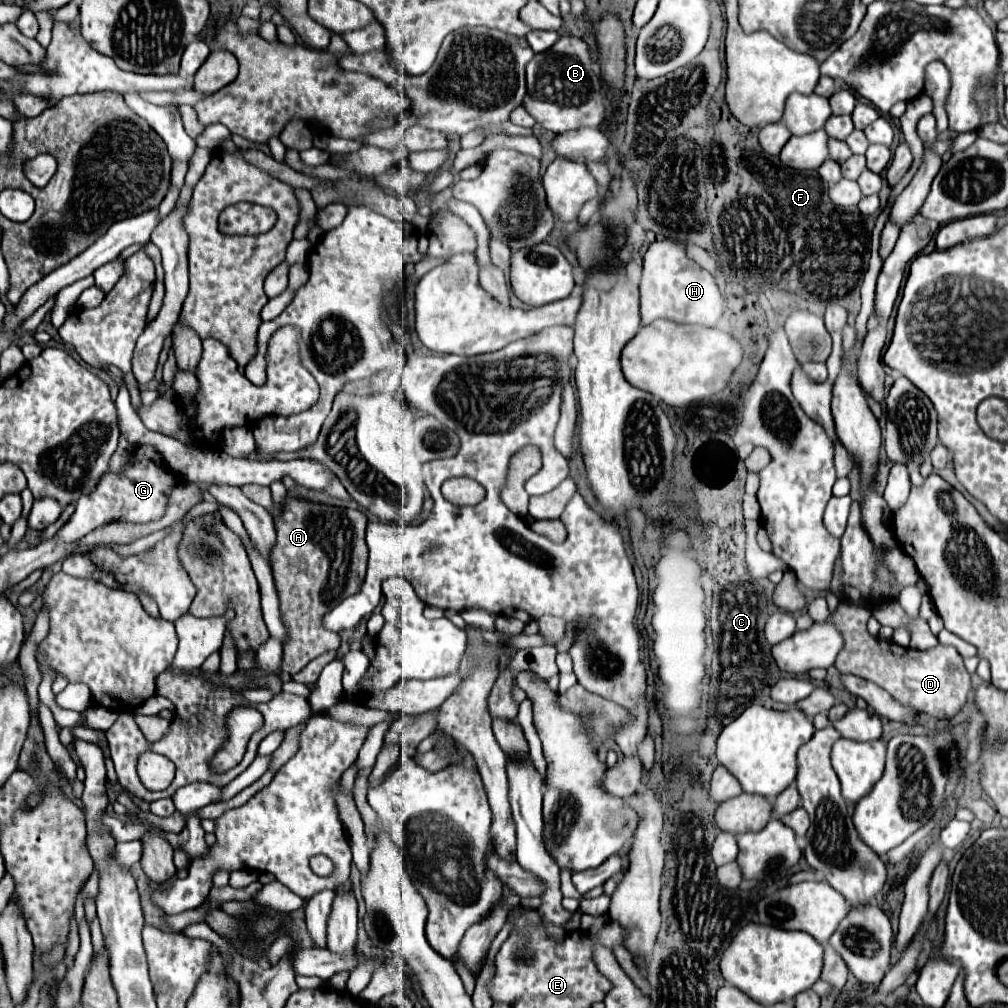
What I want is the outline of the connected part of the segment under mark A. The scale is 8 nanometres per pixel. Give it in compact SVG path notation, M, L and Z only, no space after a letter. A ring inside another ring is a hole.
M256 484L240 488L247 498L263 508L277 510L277 542L271 548L271 566L281 598L281 612L291 634L283 648L281 670L297 674L313 658L317 658L317 620L351 594L357 594L365 580L369 556L365 542L367 516L361 510L319 504L291 494L287 494L283 506L275 506L271 490L262 490Z

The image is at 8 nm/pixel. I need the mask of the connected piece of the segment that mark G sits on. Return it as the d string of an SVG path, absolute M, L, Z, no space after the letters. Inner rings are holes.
M139 446L135 448L129 468L121 476L115 476L109 472L105 478L101 478L101 482L97 484L97 490L93 490L89 498L81 498L81 502L77 502L73 516L57 532L57 538L61 542L75 542L87 532L91 532L93 528L111 520L129 520L129 522L157 520L163 516L167 496L175 488L175 484L177 484L177 478L163 464L163 458L151 446Z

